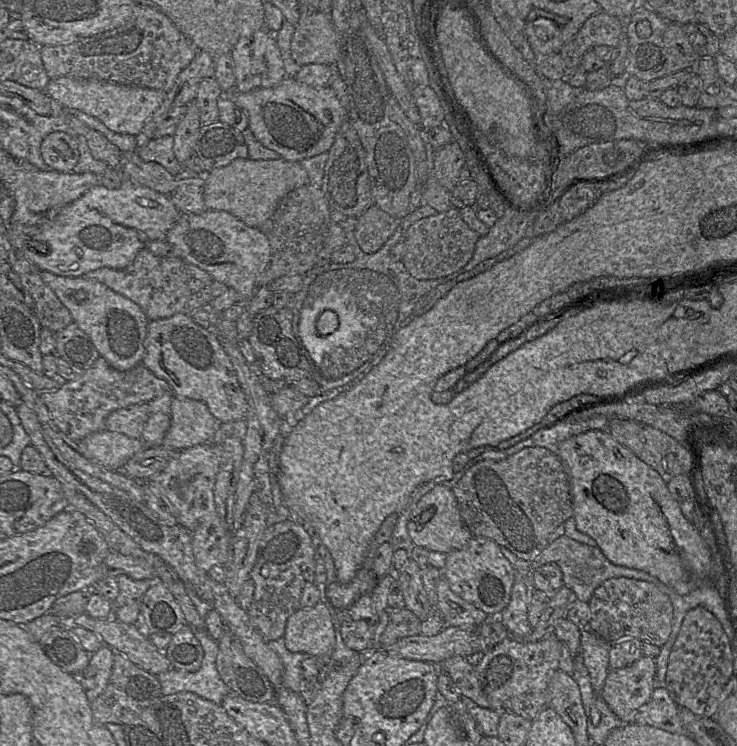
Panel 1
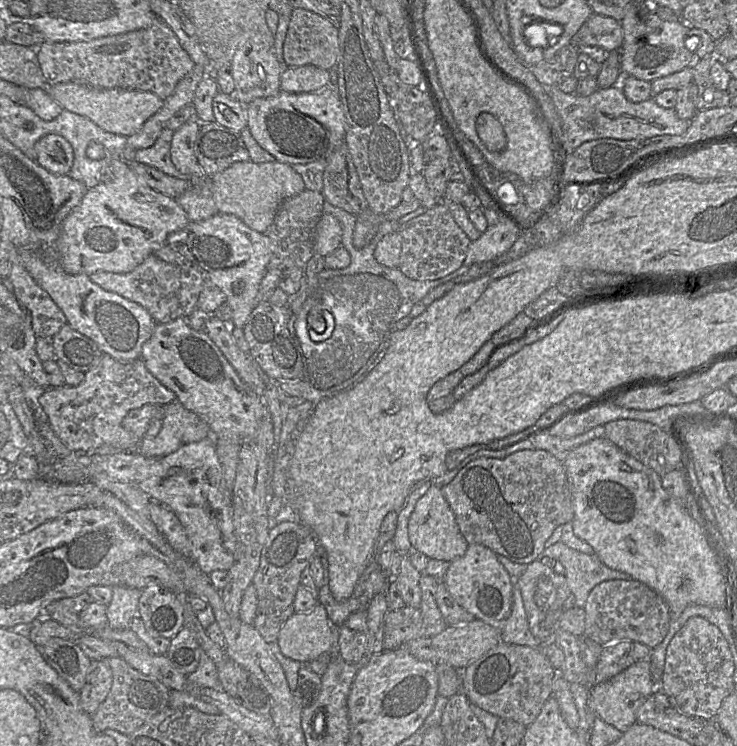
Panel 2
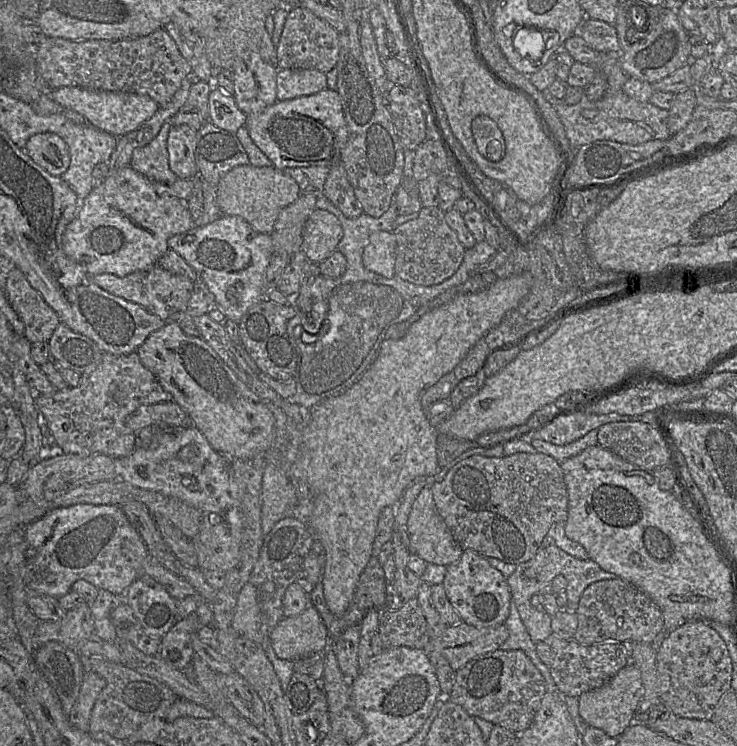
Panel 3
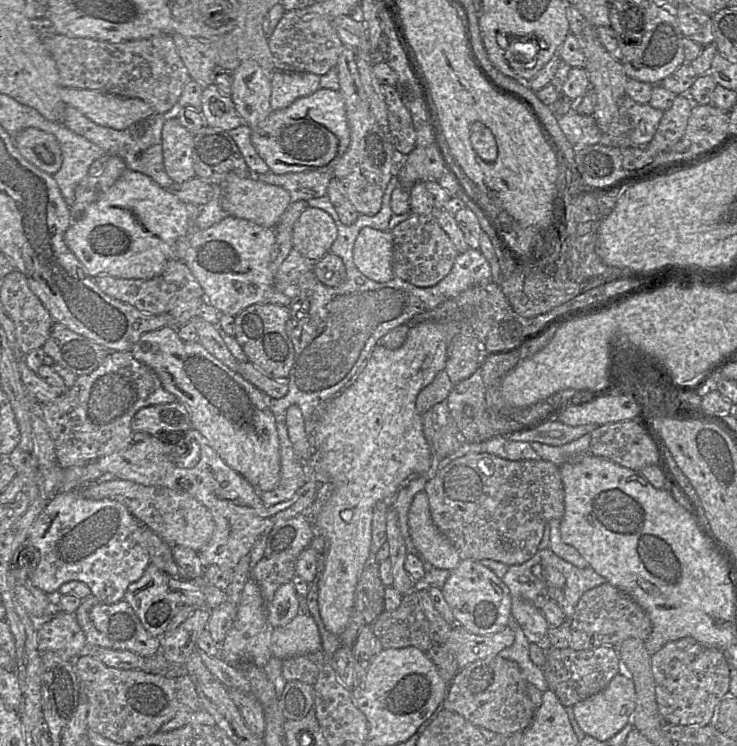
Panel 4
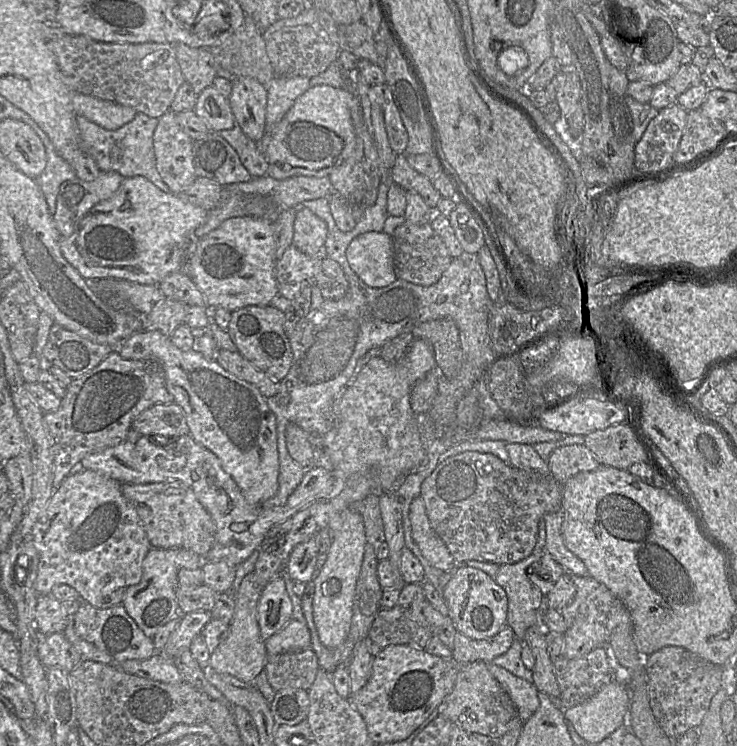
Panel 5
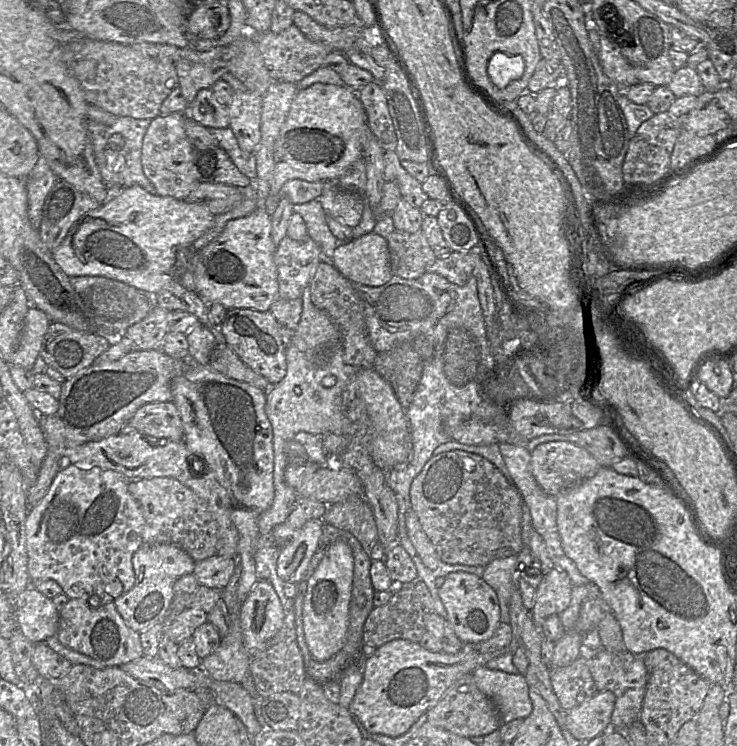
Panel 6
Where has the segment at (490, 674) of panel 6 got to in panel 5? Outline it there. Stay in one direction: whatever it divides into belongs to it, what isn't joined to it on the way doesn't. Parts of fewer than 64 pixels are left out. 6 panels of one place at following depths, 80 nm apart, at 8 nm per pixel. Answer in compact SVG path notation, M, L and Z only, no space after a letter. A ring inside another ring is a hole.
M489 663L488 669L508 693L518 710L520 719L525 722L539 707L539 691L536 686L492 663Z

